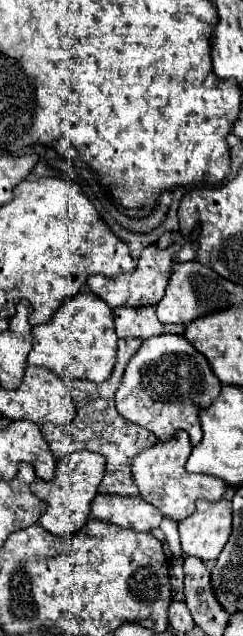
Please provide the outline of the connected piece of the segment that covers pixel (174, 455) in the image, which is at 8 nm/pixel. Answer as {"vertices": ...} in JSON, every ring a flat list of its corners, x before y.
{"vertices":[[178,431,172,439,168,441,158,441,156,445,140,451,134,457,132,463,132,471,134,471,134,481,140,489,140,495,152,503,154,507,158,507,164,515,182,521,188,515,194,513,194,503,196,499,206,499,206,501,218,501,222,497,222,493,226,491,226,483,218,477,212,475,196,475,196,473,188,473,184,469,184,463,188,459,190,453,190,437,186,435,186,431]]}

